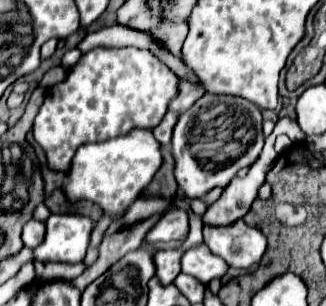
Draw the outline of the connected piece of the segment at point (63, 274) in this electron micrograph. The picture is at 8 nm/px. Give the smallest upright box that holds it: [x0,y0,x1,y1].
[34,260,86,282]

